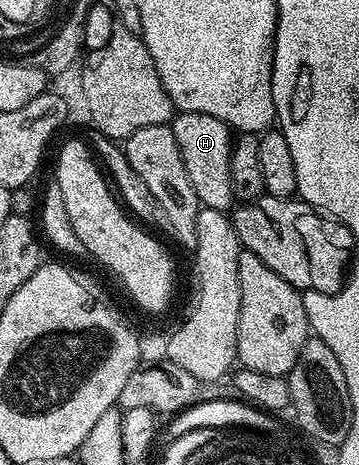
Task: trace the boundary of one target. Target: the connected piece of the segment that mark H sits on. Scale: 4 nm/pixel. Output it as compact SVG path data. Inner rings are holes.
M179 111L172 118L169 126L173 129L173 137L177 137L177 145L185 161L185 173L189 173L193 193L197 193L200 204L209 209L230 212L236 202L229 169L233 146L232 128L226 123L217 121L217 117L209 117L209 113L189 113L188 111Z

